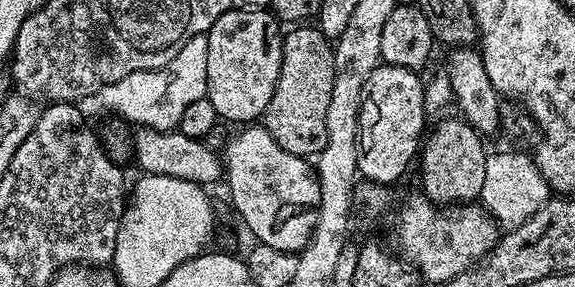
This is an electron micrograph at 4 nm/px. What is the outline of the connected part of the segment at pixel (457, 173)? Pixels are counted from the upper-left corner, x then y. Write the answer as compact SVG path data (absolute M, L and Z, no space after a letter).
M460 117L440 119L437 127L428 131L419 151L419 166L421 162L421 186L425 197L436 202L442 208L458 204L469 204L480 199L483 188L483 175L487 168L485 159L487 147L484 146L482 135L474 126Z

